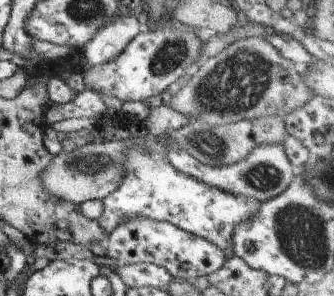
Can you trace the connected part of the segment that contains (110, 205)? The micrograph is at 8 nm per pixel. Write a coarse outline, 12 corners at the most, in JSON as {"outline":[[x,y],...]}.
{"outline":[[140,146],[102,200],[110,236],[156,220],[227,252],[261,203],[190,178]]}

